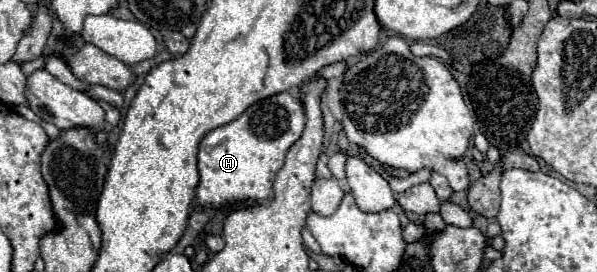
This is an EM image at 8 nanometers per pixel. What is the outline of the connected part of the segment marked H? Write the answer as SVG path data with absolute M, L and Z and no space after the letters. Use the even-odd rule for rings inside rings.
M289 92L275 94L249 106L233 122L211 130L199 144L199 204L223 206L243 200L269 200L273 198L273 178L285 162L287 150L297 142L305 128L303 108Z

